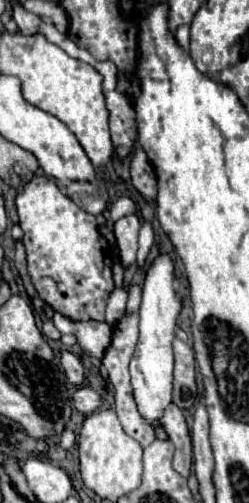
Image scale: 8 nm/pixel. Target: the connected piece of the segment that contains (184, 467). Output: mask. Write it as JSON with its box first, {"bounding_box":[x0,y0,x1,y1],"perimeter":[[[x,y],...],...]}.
{"bounding_box":[159,403,191,477],"perimeter":[[[169,403],[167,411],[163,411],[163,419],[159,419],[159,425],[175,445],[173,469],[179,475],[189,477],[189,471],[191,471],[191,435],[189,435],[187,423],[185,423],[183,411],[175,403]]]}

